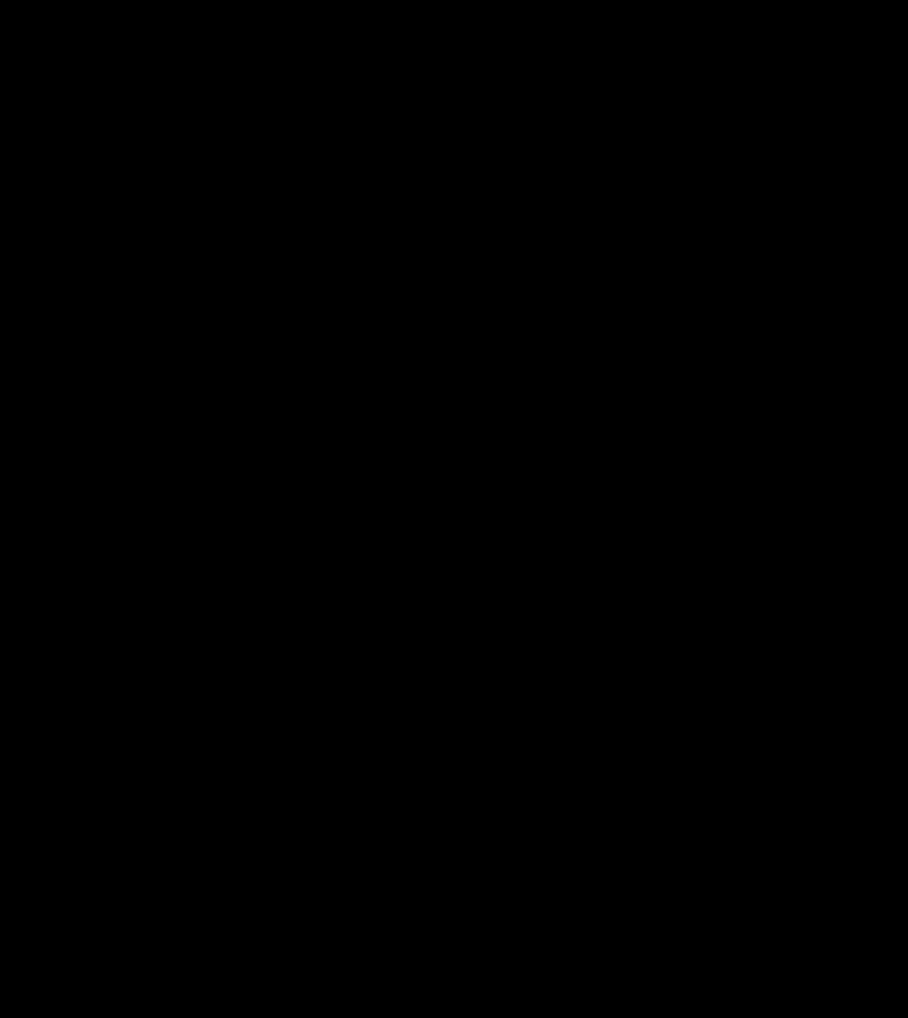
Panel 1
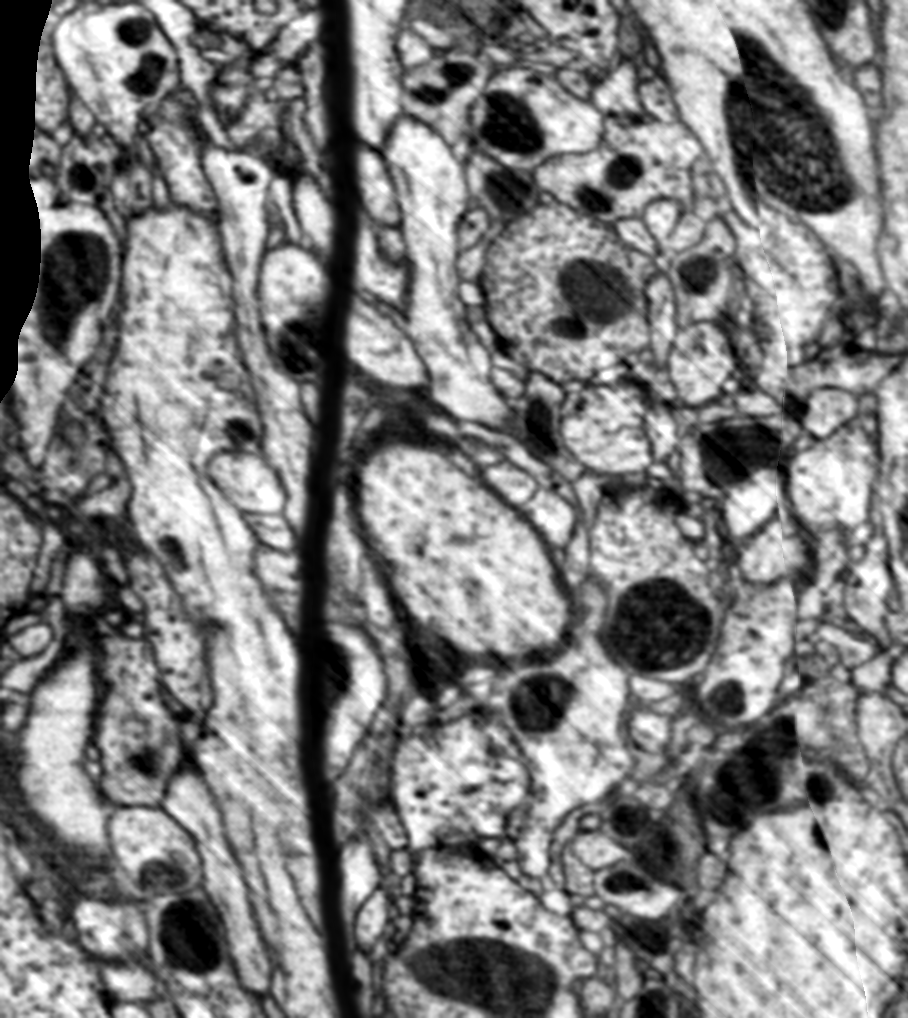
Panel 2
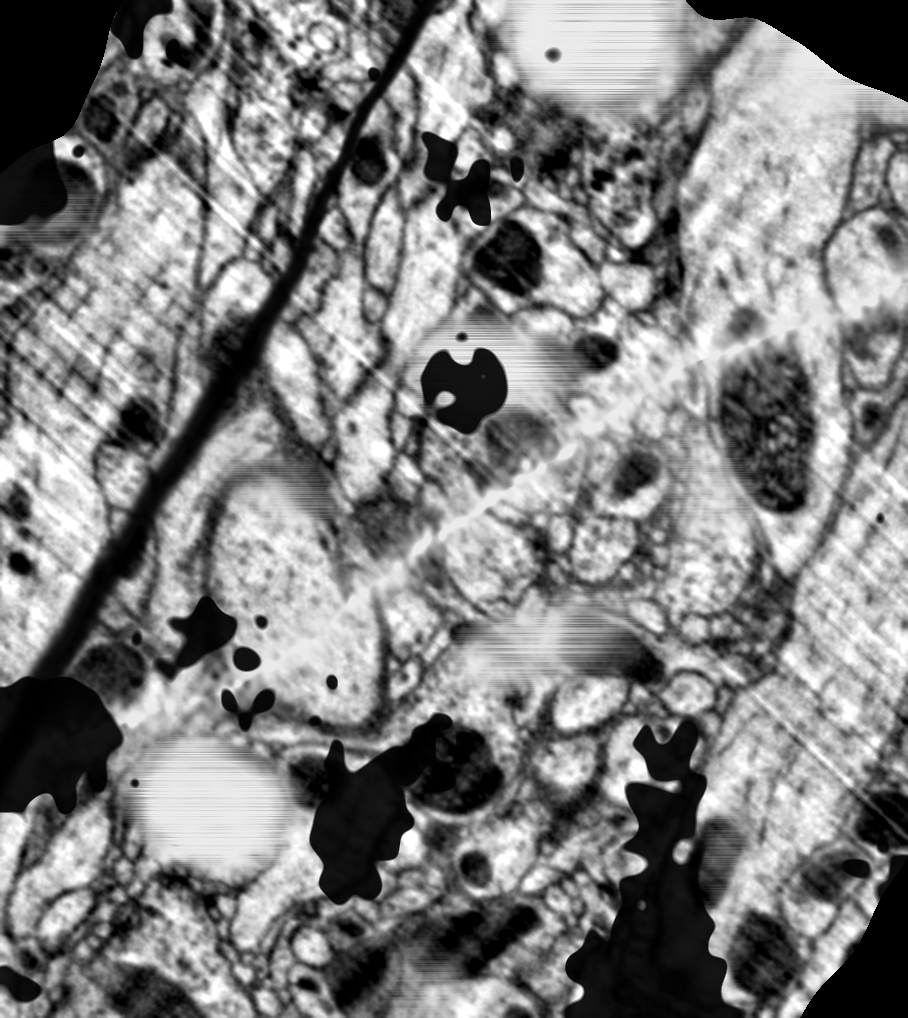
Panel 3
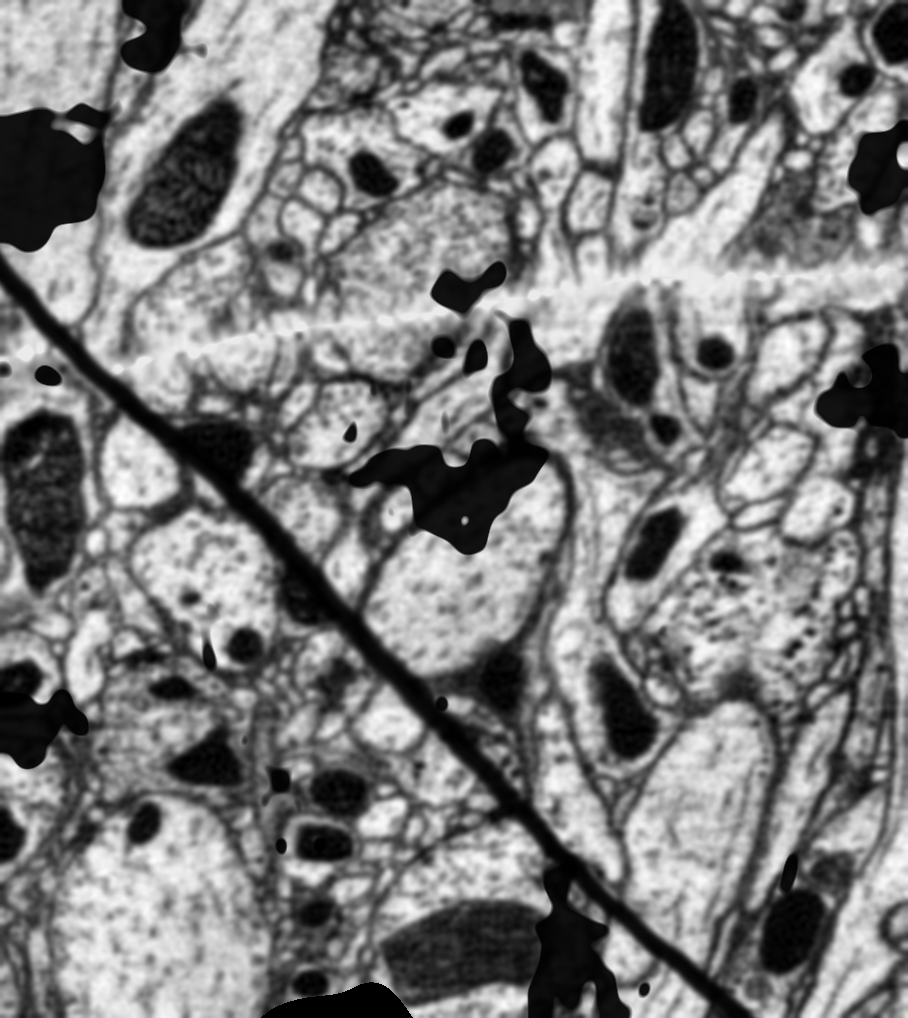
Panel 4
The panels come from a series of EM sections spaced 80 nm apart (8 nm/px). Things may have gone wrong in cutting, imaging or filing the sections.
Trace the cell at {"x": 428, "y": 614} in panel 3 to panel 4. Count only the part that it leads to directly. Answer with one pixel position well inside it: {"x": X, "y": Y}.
{"x": 403, "y": 505}

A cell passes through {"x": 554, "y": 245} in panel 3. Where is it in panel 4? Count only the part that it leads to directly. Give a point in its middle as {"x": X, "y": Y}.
{"x": 444, "y": 116}

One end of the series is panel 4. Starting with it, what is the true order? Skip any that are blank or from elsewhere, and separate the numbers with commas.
4, 2, 3

